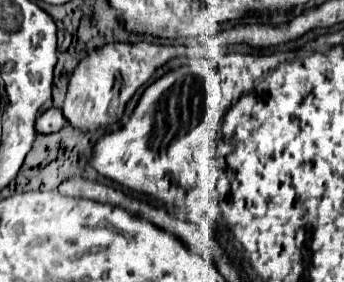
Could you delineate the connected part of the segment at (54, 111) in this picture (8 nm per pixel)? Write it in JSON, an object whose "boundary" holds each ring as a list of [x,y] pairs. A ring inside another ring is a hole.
{"boundary":[[[52,106],[48,110],[44,110],[38,118],[36,118],[36,132],[42,132],[42,134],[50,134],[50,132],[58,132],[62,126],[66,126],[66,118],[62,114],[60,108]]]}

